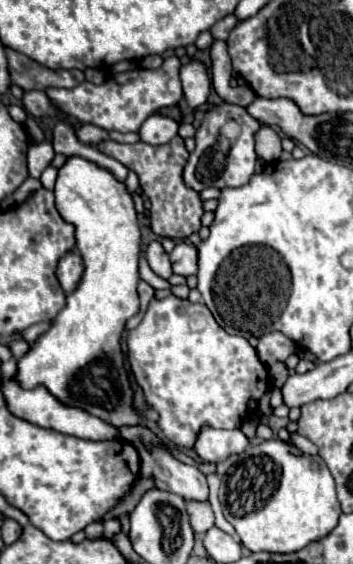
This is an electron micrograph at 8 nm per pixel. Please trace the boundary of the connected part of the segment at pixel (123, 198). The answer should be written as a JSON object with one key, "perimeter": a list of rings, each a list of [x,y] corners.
{"perimeter":[[[71,156],[59,170],[55,204],[59,214],[75,226],[77,250],[83,256],[85,272],[77,290],[67,296],[67,304],[51,328],[19,358],[17,382],[23,388],[43,384],[63,404],[83,408],[115,428],[141,424],[139,412],[131,406],[133,390],[119,346],[125,322],[139,312],[137,260],[141,254],[141,230],[133,200],[125,184],[117,182],[107,170],[79,156]]]}

